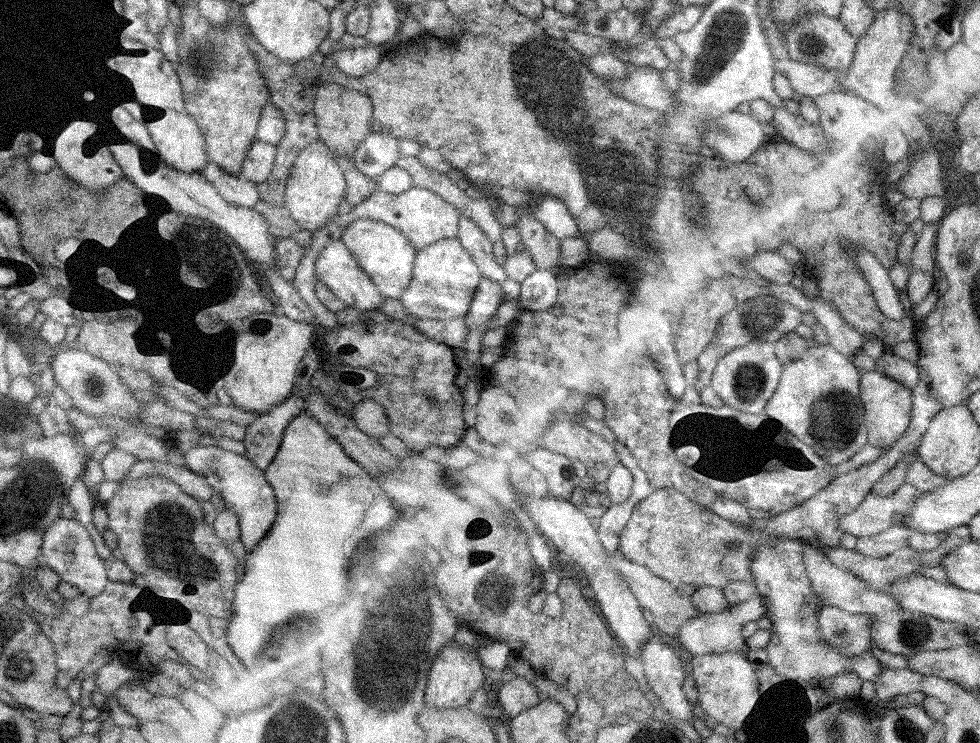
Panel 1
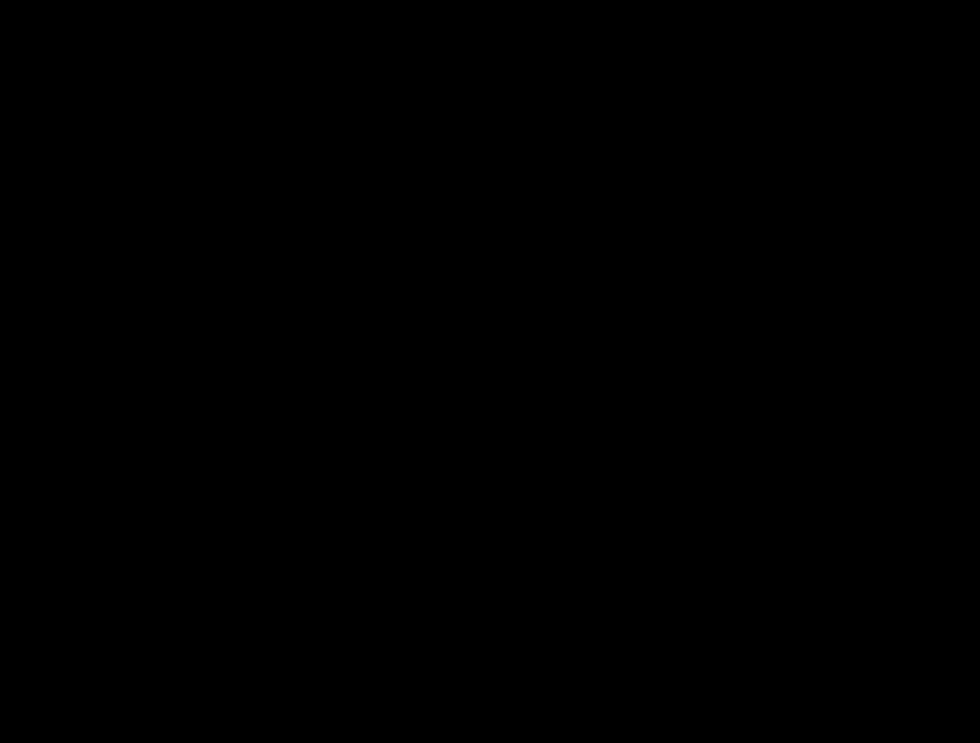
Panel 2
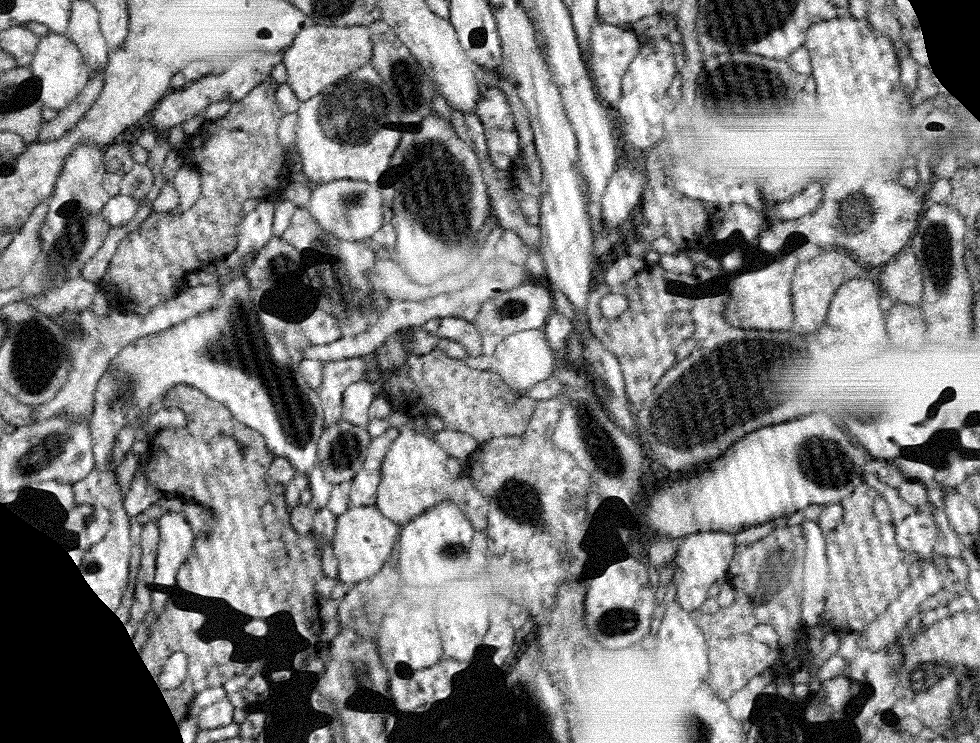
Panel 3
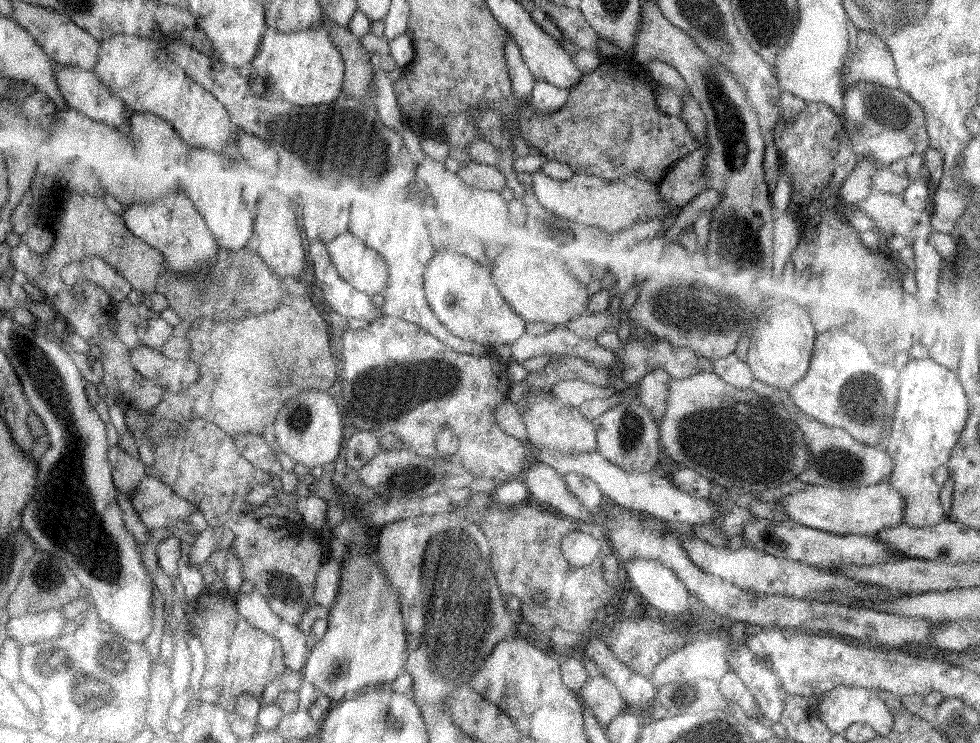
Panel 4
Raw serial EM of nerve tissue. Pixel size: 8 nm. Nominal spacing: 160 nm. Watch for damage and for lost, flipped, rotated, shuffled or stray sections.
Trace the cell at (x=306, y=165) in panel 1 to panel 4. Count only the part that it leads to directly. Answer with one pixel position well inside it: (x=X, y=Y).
(x=395, y=226)

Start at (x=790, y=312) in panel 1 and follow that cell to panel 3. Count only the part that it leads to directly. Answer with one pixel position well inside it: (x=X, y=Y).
(x=339, y=269)

